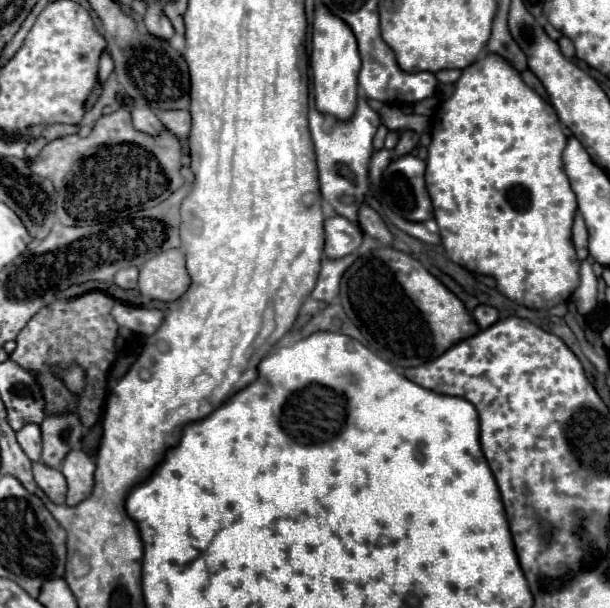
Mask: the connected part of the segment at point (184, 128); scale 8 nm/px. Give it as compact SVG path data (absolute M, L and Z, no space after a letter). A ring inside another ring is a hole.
M164 110L158 112L160 122L178 138L188 138L190 132L190 112L188 110Z

